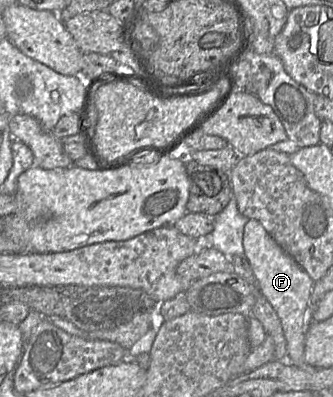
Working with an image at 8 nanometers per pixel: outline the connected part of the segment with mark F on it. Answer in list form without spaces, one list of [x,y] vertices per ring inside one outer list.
[[[249,219],[243,231],[243,249],[261,293],[276,311],[287,342],[287,358],[291,364],[305,364],[305,337],[311,323],[309,299],[315,281],[267,233],[259,221]]]

